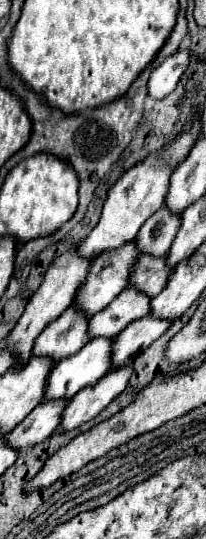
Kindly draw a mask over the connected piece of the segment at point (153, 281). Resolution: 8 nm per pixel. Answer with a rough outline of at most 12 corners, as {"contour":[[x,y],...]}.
{"contour":[[137,258],[129,286],[153,298],[171,270],[165,258]]}

